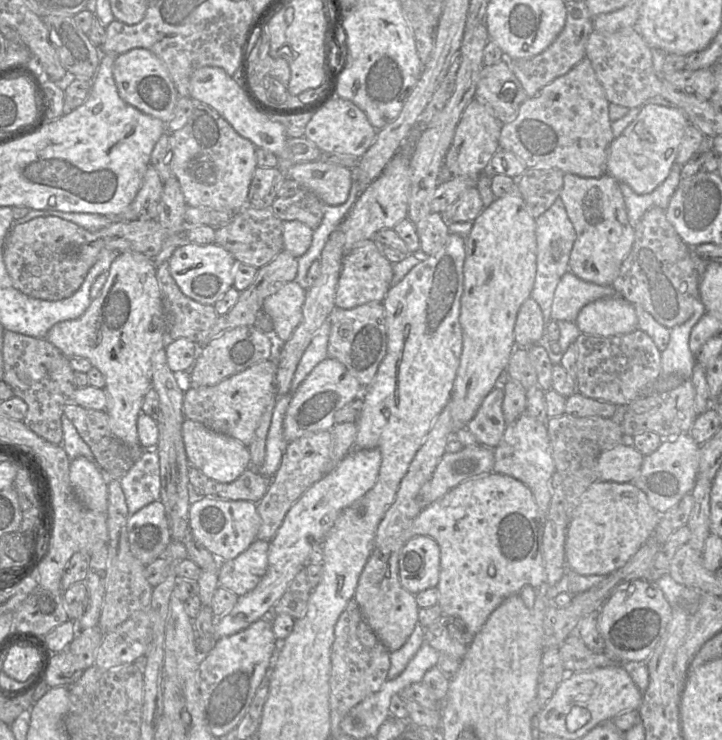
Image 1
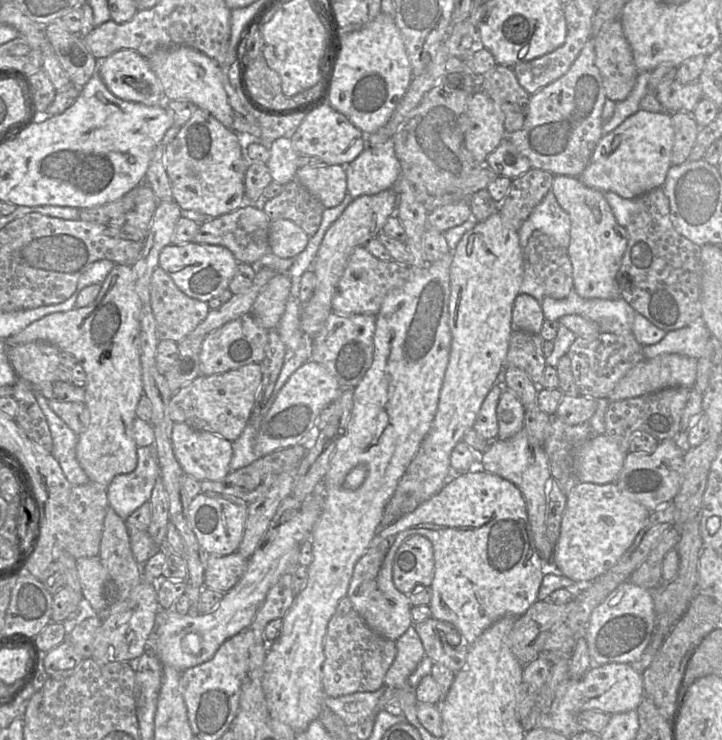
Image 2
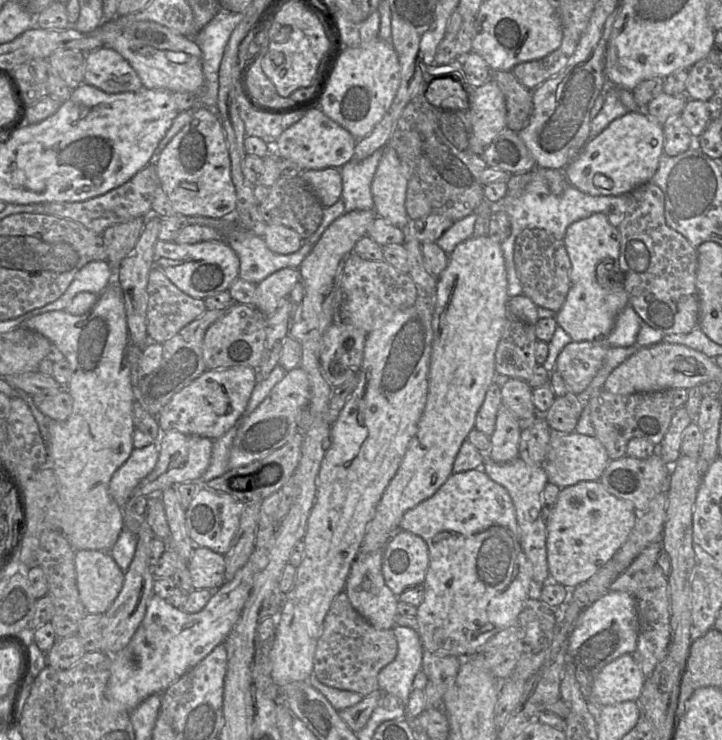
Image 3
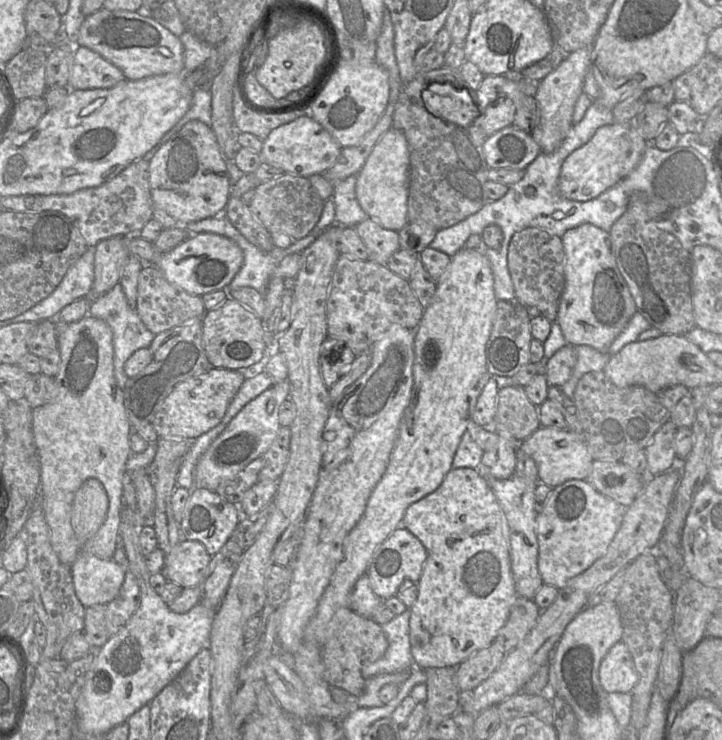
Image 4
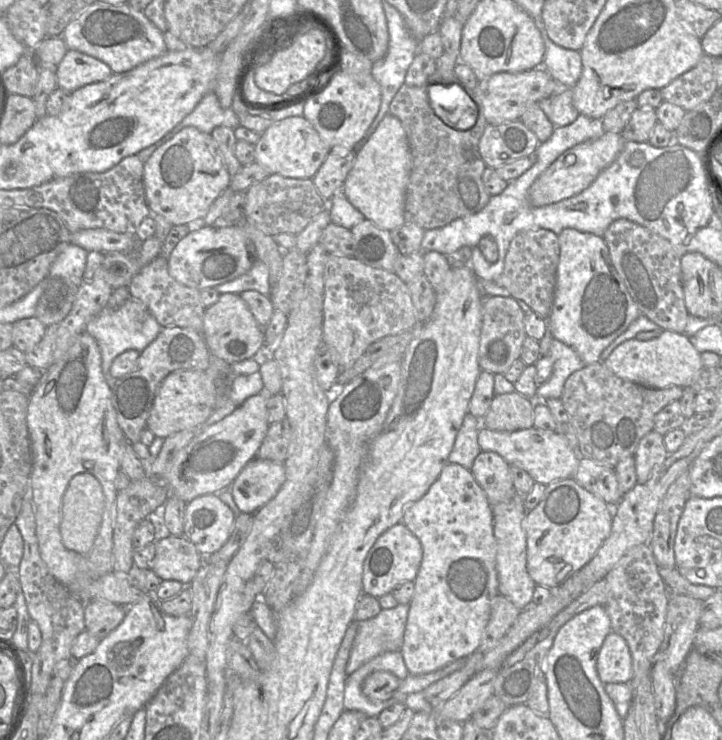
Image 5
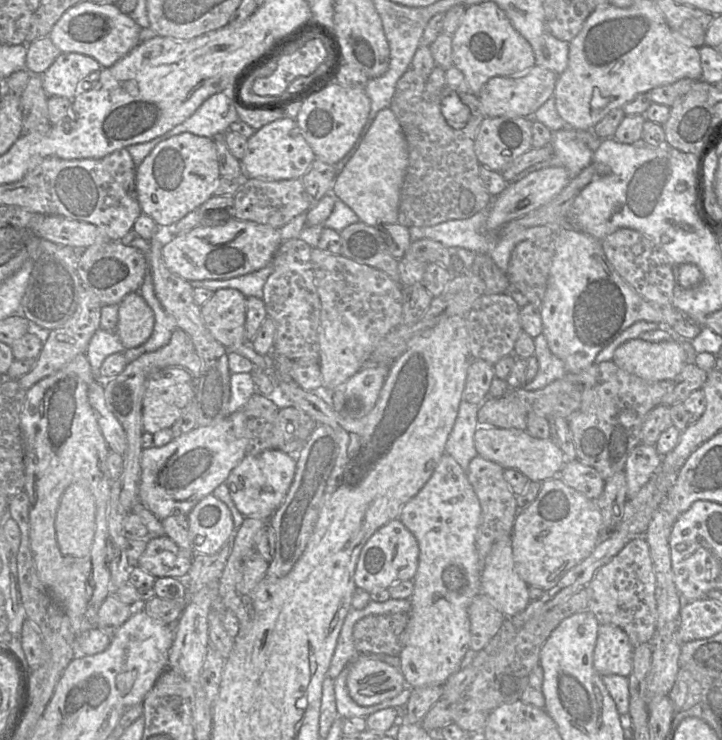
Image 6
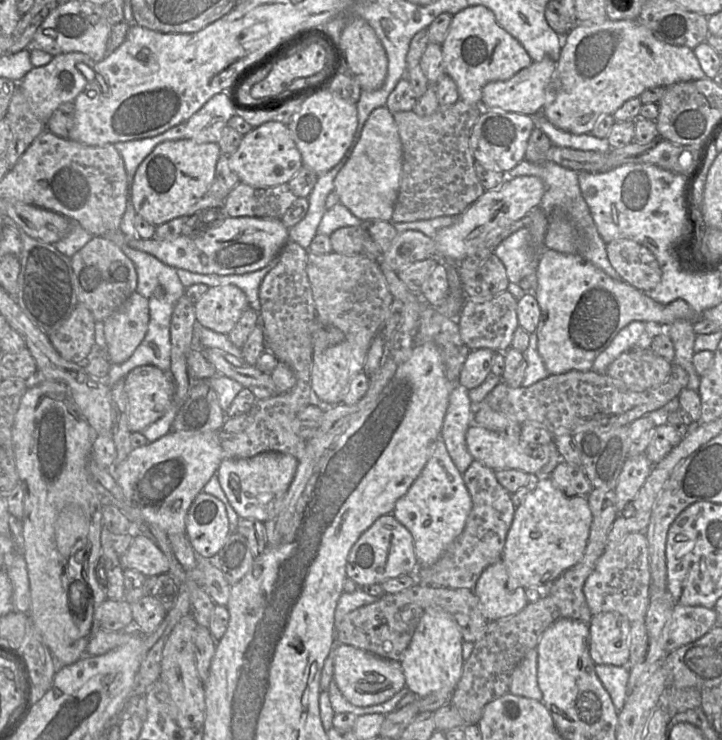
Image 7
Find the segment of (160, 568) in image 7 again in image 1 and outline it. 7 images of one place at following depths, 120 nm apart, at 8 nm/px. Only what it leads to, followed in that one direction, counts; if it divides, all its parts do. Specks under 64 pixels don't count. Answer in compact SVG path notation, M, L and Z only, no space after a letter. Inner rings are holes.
M256 539L236 558L220 561L217 572L219 587L230 590L238 597L253 590L267 571L269 543L270 541Z

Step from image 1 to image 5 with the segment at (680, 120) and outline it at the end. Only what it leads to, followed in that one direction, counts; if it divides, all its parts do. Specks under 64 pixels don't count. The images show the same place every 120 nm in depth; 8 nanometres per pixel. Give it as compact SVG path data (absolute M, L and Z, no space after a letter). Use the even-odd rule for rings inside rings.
M605 132L596 139L590 139L574 146L560 155L530 186L528 199L532 206L541 207L560 202L564 199L573 197L585 190L599 175L599 173L609 166L623 149L625 139L621 133Z

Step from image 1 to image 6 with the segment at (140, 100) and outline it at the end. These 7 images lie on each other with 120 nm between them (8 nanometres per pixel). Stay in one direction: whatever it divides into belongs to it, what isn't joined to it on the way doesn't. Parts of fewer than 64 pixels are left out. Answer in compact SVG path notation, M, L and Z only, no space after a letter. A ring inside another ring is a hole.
M76 52L61 53L42 74L43 88L49 97L61 96L73 101L79 90L91 89L88 79L102 68L91 56Z

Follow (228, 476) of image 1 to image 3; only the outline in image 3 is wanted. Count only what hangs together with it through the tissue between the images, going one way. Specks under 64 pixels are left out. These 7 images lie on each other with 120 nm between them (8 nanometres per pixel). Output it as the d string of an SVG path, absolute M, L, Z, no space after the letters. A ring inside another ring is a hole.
M169 430L163 432L160 436L159 441L159 456L158 461L154 467L154 469L134 488L131 493L131 496L127 502L129 506L133 506L135 500L142 497L160 497L161 492L165 489L171 488L173 486L178 486L181 483L196 483L200 484L199 479L208 469L211 456L212 456L212 448L213 448L213 440L206 437L187 435L176 430Z

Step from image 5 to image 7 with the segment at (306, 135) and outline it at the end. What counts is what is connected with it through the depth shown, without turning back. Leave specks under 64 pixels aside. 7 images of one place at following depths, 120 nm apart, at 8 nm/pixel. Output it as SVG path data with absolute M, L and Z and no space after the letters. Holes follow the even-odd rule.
M268 121L244 134L238 149L228 155L228 163L241 183L255 188L268 188L288 183L303 167L289 128L278 121Z

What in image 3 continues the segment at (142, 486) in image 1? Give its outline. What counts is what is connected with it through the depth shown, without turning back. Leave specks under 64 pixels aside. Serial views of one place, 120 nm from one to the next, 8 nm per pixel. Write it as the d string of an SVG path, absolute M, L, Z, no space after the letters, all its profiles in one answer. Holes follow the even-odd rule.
M152 442L141 449L134 448L125 463L114 473L109 492L123 508L134 488L154 469L159 456L159 445Z

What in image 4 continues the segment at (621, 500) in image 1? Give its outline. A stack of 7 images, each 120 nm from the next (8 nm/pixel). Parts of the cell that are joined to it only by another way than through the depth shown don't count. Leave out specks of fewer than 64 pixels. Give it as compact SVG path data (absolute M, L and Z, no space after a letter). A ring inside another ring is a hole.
M569 480L553 488L543 510L536 517L538 570L543 583L561 589L571 578L581 574L604 556L621 526L625 511L625 506L599 493L586 480Z

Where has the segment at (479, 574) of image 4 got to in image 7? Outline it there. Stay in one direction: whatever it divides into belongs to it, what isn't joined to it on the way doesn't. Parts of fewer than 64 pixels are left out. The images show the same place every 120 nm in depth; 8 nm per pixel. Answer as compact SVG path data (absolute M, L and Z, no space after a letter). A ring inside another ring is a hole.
M440 438L421 473L407 493L396 501L391 514L410 531L414 541L415 555L419 563L418 567L428 567L437 562L449 545L462 533L471 509L472 498L463 480L463 474L458 471L446 445ZM439 608L426 609L400 661L405 687L418 698L433 693L452 694L462 674L463 641L459 626L448 613Z

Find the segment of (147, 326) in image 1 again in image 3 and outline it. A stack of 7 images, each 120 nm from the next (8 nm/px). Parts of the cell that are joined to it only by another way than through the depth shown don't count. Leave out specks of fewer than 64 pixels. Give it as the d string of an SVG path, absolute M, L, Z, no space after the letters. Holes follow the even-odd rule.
M113 280L86 313L72 315L65 310L45 312L30 318L22 327L38 332L55 345L64 355L72 371L71 380L66 386L73 399L72 413L65 421L49 421L46 441L49 466L57 477L62 499L61 533L75 551L110 552L124 530L122 509L109 492L110 481L134 449L132 437L135 428L135 387L131 383L127 358L127 349L131 342L122 289Z

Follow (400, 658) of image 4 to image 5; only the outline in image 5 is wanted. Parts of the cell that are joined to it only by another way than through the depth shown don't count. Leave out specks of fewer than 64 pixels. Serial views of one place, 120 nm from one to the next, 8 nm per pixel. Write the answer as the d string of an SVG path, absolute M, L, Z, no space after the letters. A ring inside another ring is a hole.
M398 604L391 609L381 609L376 617L357 624L346 664L347 675L380 654L400 651L409 609L409 604Z

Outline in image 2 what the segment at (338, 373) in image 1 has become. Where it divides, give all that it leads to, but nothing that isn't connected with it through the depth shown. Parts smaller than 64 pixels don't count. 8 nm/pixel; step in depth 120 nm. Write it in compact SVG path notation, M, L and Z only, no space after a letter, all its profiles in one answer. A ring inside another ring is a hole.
M311 359L305 362L289 377L264 416L254 440L255 454L261 458L276 450L304 444L315 433L321 410L336 401L342 390L342 385L323 365Z

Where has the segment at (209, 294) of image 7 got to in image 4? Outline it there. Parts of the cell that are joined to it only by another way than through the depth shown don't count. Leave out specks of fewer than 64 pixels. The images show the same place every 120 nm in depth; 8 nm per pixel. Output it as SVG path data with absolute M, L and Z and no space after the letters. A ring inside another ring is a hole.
M227 297L220 305L207 310L202 317L202 345L207 359L215 368L238 370L260 362L267 356L265 325L262 318Z

